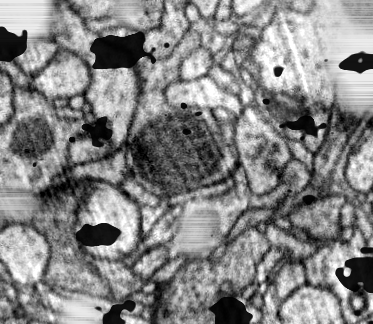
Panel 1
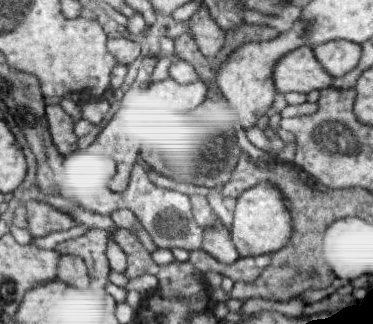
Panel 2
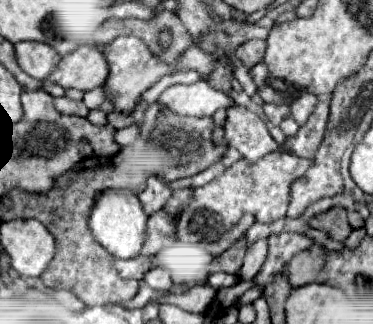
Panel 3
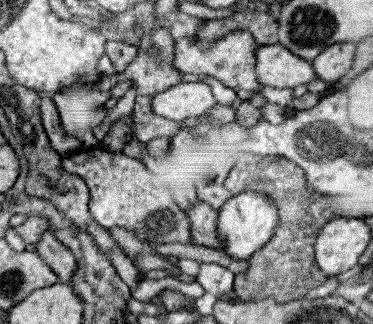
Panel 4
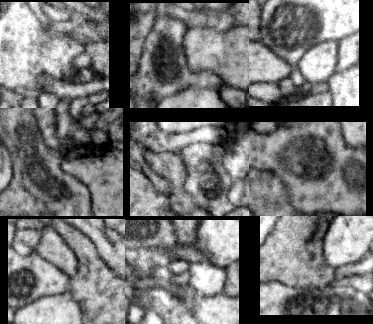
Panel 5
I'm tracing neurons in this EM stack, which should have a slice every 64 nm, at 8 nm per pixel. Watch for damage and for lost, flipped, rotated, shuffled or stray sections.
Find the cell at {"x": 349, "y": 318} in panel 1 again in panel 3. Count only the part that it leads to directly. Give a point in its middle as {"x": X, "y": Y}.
{"x": 365, "y": 275}

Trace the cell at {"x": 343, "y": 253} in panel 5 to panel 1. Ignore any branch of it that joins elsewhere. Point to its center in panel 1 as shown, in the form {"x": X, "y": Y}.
{"x": 24, "y": 251}

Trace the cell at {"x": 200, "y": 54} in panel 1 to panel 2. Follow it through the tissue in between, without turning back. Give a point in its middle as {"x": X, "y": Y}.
{"x": 181, "y": 71}

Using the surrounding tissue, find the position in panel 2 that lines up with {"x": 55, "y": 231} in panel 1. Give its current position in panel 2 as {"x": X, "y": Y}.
{"x": 318, "y": 225}

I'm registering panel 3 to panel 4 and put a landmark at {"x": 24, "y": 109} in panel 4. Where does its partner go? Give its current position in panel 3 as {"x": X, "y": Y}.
{"x": 348, "y": 109}

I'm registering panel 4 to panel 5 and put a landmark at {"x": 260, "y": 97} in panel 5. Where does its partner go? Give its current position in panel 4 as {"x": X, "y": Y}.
{"x": 274, "y": 99}

